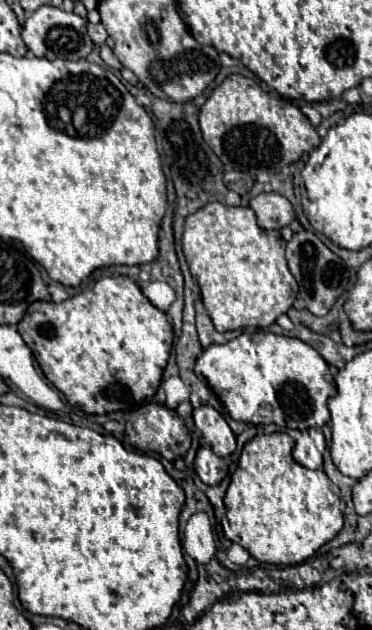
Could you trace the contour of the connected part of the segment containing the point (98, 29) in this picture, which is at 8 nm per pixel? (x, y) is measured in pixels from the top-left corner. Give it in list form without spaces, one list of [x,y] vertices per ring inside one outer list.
[[[88,23],[87,30],[94,44],[104,44],[104,40],[106,40],[106,36],[108,36],[108,34],[106,34],[106,30],[104,30],[104,26],[102,26],[102,24]]]

